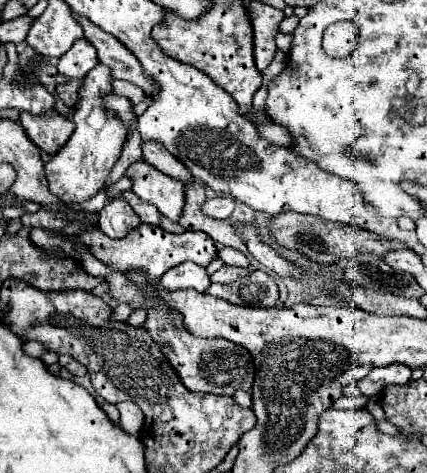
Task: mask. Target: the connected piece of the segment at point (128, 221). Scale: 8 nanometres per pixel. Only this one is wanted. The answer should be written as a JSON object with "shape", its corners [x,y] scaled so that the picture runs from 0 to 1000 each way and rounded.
{"shape":[[[286,416],[258,425],[234,450],[234,488],[248,493],[262,505],[295,501],[319,476],[328,476],[323,455],[309,446],[309,438],[286,425]]]}

